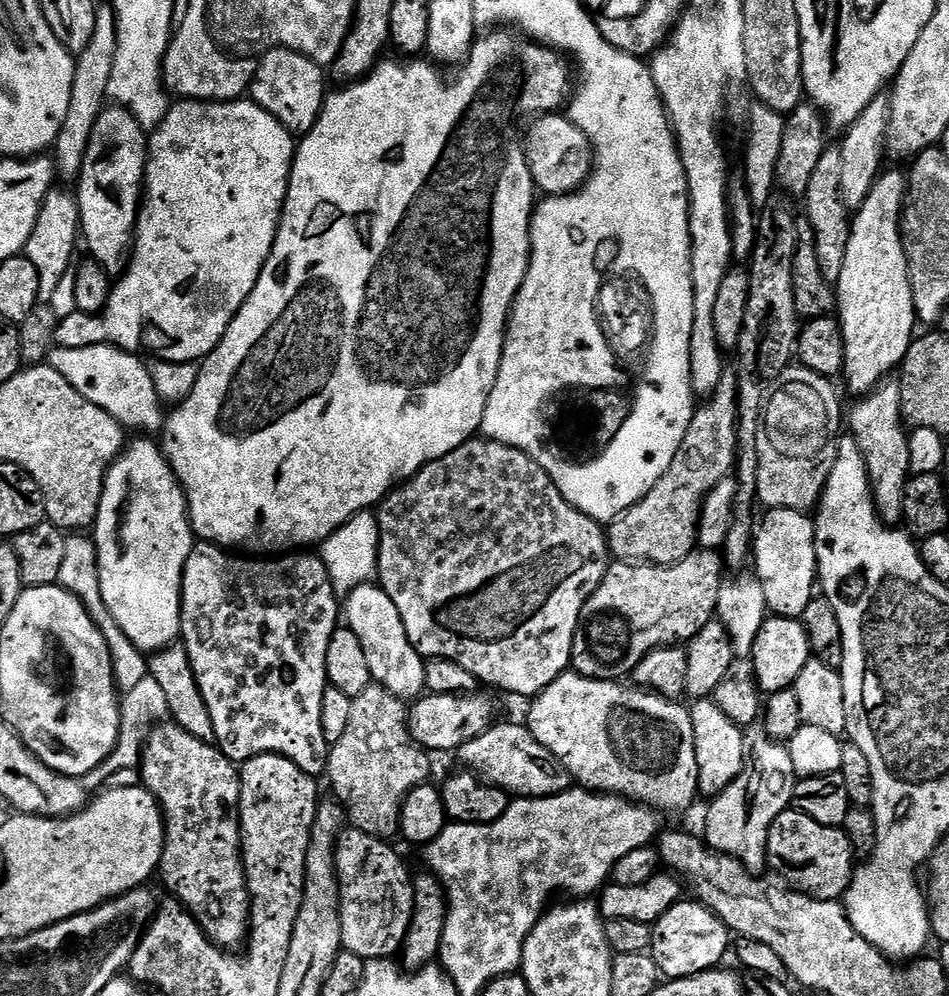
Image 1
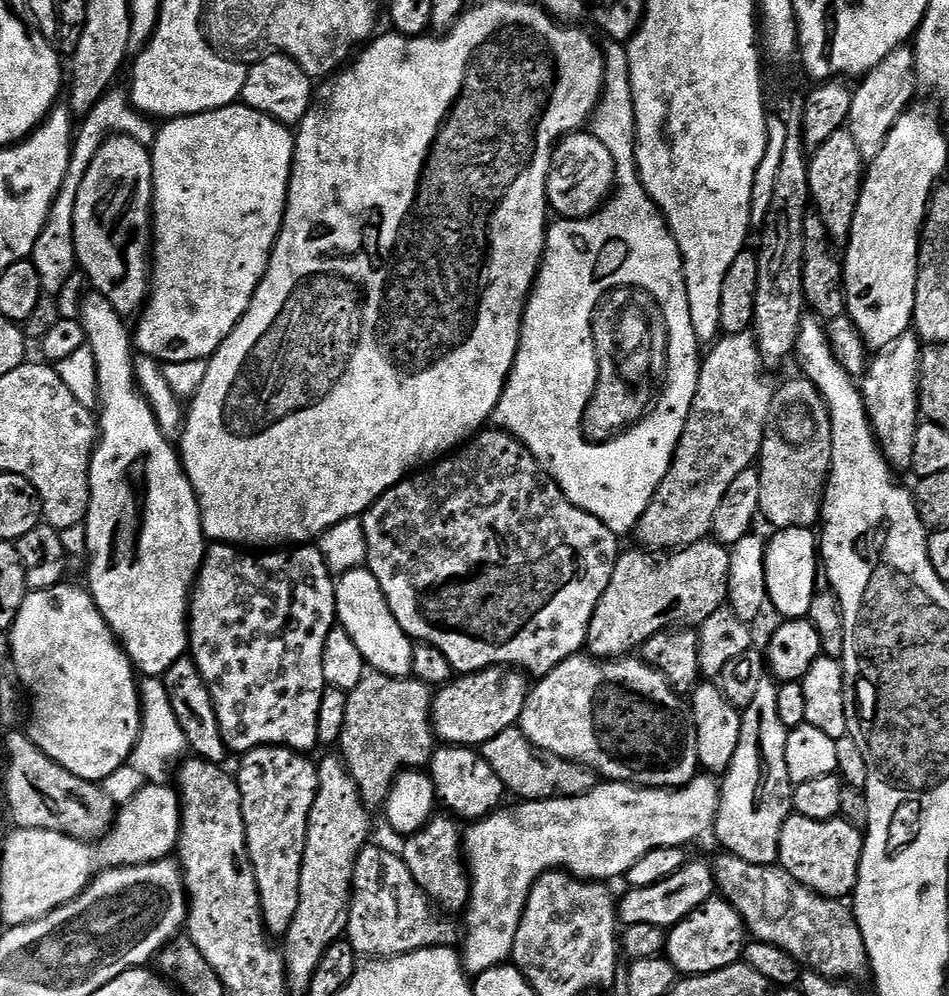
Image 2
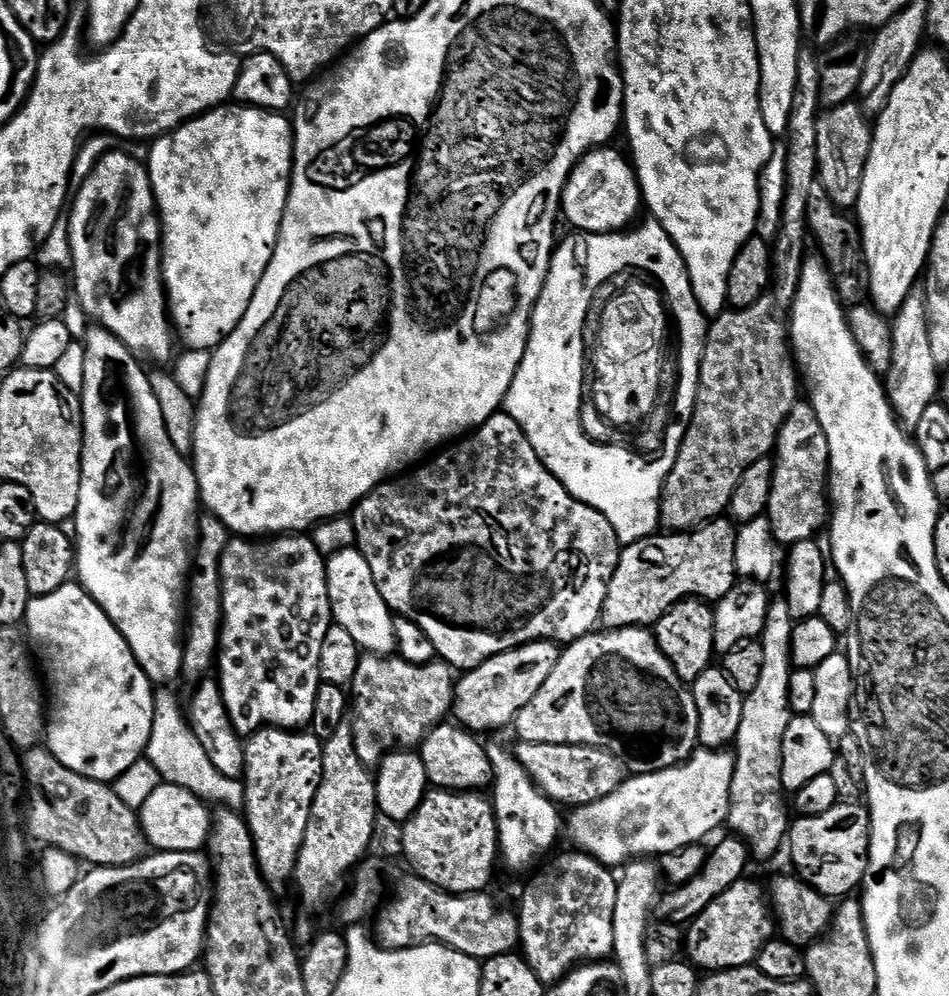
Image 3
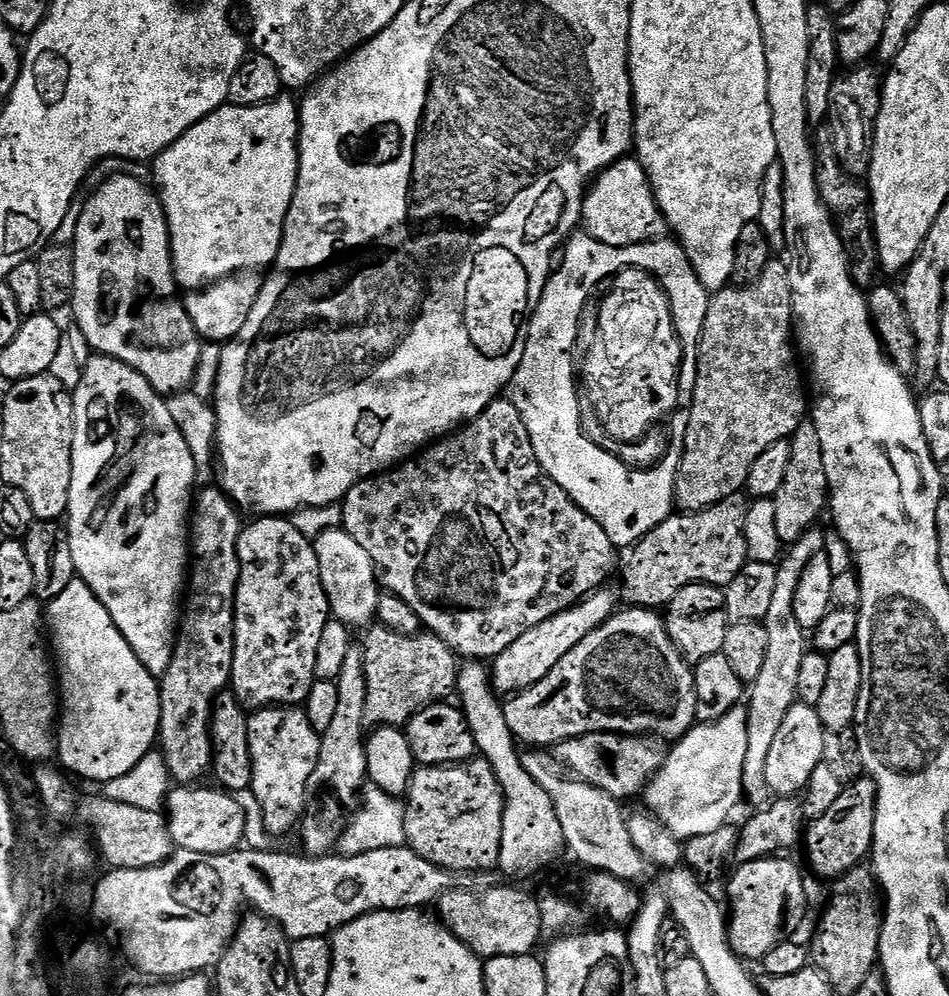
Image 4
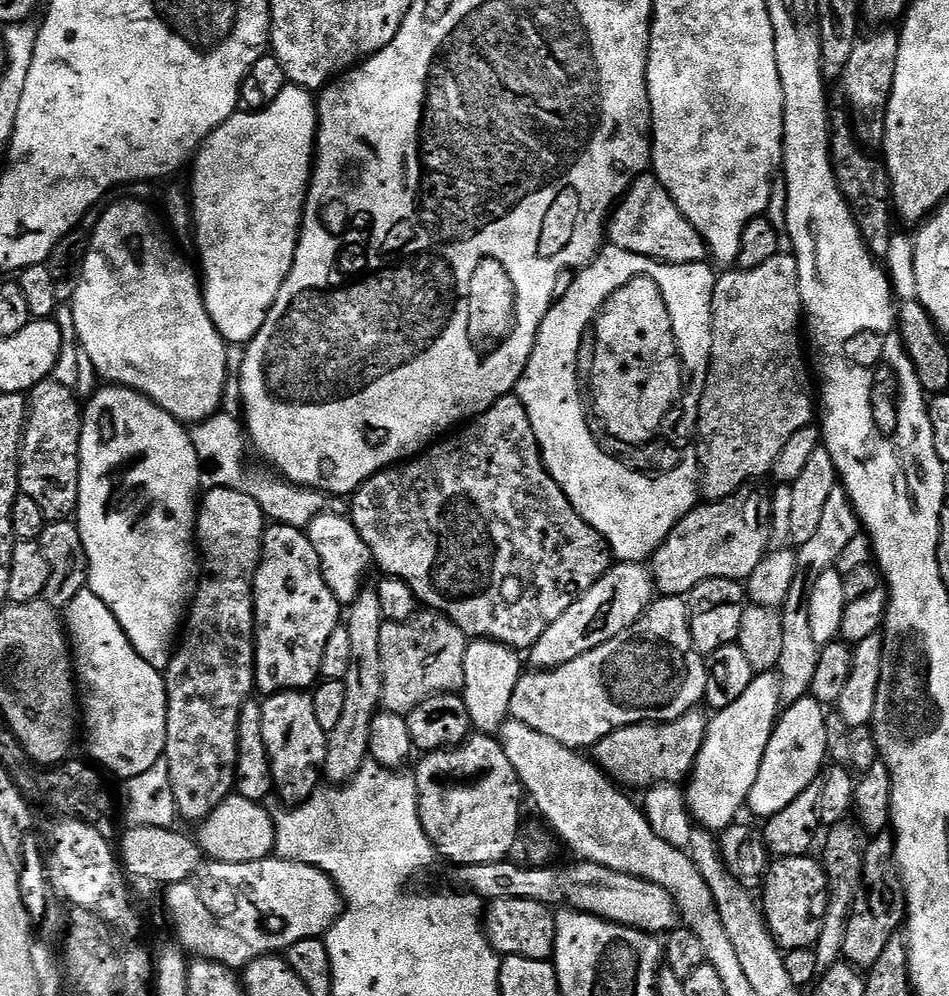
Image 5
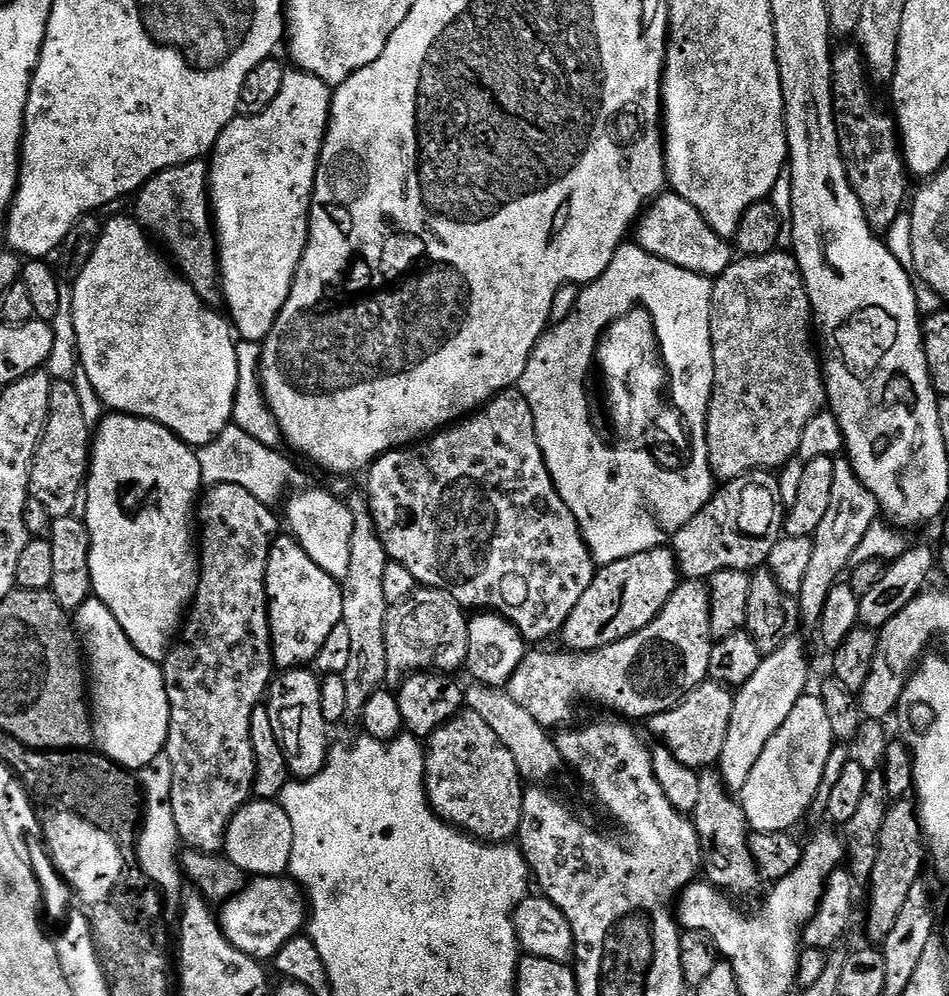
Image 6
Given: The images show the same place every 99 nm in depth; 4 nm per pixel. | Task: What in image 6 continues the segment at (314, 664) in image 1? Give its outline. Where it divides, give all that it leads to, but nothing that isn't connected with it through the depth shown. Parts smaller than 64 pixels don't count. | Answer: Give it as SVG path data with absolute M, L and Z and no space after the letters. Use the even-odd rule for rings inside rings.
M277 551L268 561L268 573L264 576L264 590L268 599L268 630L272 646L273 663L282 670L305 667L310 660L315 661L326 646L326 638L335 628L341 627L344 619L343 587L306 555L300 560L288 560L284 552Z

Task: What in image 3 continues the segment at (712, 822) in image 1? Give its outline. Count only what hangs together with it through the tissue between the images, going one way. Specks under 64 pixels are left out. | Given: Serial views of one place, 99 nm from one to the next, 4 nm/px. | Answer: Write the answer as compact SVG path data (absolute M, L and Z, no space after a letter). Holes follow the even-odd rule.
M776 599L769 605L764 629L760 635L763 646L762 675L758 686L744 697L742 726L734 741L736 765L732 771L730 807L727 827L732 827L737 837L748 845L753 857L768 860L783 849L790 827L790 804L784 801L786 789L782 782L782 738L786 738L786 726L794 715L790 708L790 674L792 662L792 632L795 621L785 599Z

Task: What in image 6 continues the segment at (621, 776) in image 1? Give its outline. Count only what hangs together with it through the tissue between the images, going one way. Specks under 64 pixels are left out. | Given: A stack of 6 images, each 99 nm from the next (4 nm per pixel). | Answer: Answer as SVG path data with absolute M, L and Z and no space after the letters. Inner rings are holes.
M684 580L677 584L676 592L654 622L610 646L596 652L564 656L556 652L529 651L518 670L514 670L506 691L545 730L564 726L559 724L571 718L572 707L579 700L601 704L617 717L644 722L670 711L687 692L709 679L713 645L709 639L709 624L709 589L701 581Z

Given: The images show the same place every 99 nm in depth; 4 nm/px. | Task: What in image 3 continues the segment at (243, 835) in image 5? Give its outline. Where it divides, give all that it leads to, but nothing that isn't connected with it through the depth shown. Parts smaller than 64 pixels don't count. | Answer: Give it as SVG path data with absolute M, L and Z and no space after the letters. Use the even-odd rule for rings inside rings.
M161 782L138 809L139 823L147 843L158 852L200 852L207 845L214 823L209 805L190 790Z

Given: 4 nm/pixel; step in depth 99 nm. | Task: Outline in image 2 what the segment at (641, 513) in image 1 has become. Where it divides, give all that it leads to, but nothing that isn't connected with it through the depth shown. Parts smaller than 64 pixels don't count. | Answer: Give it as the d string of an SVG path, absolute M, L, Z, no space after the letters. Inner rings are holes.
M751 331L724 334L709 348L712 349L708 357L703 357L700 365L698 390L694 394L690 418L686 418L684 433L676 447L676 457L672 459L666 478L662 478L654 498L634 529L634 536L648 550L675 550L705 539L712 531L714 514L718 514L718 506L722 506L722 498L726 498L730 482L734 482L742 470L757 463L764 441L774 383L768 377L771 376L769 369L764 367L760 357L755 335Z

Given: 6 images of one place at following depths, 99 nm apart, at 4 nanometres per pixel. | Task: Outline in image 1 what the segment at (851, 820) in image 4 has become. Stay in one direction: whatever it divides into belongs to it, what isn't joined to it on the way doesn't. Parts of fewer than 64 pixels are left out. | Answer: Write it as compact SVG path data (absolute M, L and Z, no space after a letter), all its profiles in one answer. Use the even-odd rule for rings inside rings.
M789 810L778 814L770 826L768 839L768 868L787 887L814 900L839 901L847 892L854 871L854 855L850 838L843 827L831 828L814 822L806 814Z

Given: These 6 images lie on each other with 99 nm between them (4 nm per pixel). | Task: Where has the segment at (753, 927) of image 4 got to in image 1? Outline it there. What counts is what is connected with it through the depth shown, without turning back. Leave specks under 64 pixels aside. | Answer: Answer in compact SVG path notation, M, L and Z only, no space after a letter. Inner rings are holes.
M692 898L681 899L680 903L670 906L662 918L658 918L652 925L652 947L650 954L658 966L661 977L668 980L681 980L694 974L711 972L717 967L716 964L724 955L730 952L730 933L723 922L716 917L716 913L711 912L705 904L697 902Z

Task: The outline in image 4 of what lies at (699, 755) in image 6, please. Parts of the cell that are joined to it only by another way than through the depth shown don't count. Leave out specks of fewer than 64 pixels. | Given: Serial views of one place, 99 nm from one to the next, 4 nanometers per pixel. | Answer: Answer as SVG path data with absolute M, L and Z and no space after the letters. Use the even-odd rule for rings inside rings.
M595 732L563 740L560 744L555 745L554 756L561 765L565 764L563 767L569 773L575 774L579 779L595 788L606 790L615 800L628 802L631 796L639 797L651 784L653 778L660 773L666 759L666 748L659 739L649 738L647 735L621 736L618 732Z

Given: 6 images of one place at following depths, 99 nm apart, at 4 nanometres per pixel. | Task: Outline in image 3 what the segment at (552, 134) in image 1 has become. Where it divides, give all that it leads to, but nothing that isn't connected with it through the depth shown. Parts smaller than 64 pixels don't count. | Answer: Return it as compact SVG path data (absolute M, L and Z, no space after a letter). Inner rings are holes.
M612 146L593 148L576 163L576 169L564 187L560 199L562 216L577 232L623 232L637 219L635 216L640 208L642 212L640 179L636 177L636 169L625 153L623 156L614 149Z

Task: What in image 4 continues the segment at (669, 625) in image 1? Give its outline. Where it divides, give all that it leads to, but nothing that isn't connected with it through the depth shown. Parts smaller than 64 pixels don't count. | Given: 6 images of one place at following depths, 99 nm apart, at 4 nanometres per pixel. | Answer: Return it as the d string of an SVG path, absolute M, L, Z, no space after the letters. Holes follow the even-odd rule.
M725 502L707 508L704 512L690 512L687 514L669 515L667 520L649 532L643 540L639 541L636 553L624 572L623 595L628 598L627 603L637 608L650 608L660 610L671 605L672 599L682 590L691 584L722 584L729 586L741 574L745 564L749 562L747 548L746 524L748 513L745 506L737 502Z

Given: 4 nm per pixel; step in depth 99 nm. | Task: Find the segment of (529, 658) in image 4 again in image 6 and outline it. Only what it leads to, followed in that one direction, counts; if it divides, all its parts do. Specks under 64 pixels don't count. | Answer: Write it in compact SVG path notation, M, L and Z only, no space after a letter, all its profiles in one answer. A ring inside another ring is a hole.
M668 546L651 548L642 554L603 565L564 622L562 635L568 647L565 649L572 654L596 652L642 630L654 622L681 580L676 567L676 553Z

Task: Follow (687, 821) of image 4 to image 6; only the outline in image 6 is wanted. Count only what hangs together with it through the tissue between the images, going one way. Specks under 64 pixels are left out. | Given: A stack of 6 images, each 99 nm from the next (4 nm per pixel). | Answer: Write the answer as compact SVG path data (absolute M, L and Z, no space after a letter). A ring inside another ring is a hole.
M785 642L776 651L767 653L761 659L758 670L737 689L733 697L725 745L718 759L723 781L731 791L744 787L757 761L757 754L762 752L769 738L789 717L794 704L807 691L808 660L804 648L800 644L790 644Z

